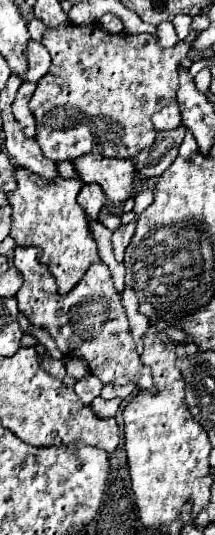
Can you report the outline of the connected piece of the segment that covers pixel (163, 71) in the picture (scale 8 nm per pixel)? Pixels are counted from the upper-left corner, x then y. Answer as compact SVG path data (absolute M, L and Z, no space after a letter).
M63 22L57 28L47 28L41 42L51 54L51 68L37 82L37 90L29 102L31 112L37 118L35 140L43 154L53 162L75 160L89 152L103 154L107 158L135 158L143 148L149 148L157 134L151 116L175 100L179 88L177 70L197 36L199 32L191 32L187 40L177 46L163 48L151 34L109 34L101 30L99 24L75 26L71 22Z

